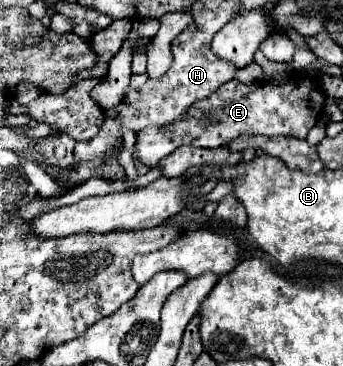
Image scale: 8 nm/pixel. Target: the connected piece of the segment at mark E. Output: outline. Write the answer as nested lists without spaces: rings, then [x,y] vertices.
[[[298,73],[284,85],[274,85],[266,81],[244,85],[238,81],[228,81],[208,99],[194,103],[188,109],[188,115],[184,115],[182,121],[172,123],[172,127],[144,129],[134,145],[134,157],[146,167],[156,167],[156,163],[162,157],[170,155],[174,149],[182,145],[212,149],[212,147],[222,147],[242,135],[264,135],[264,137],[288,135],[304,139],[320,119],[324,101],[326,93],[318,85],[318,81]]]

